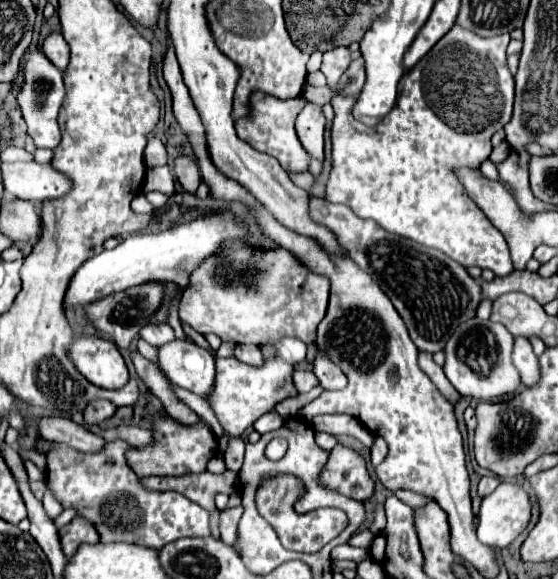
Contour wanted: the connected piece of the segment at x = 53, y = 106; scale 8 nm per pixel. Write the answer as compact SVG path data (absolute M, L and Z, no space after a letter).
M29 49L27 51L27 63L25 63L25 85L21 87L19 93L19 107L23 111L25 123L27 123L27 133L35 141L37 147L45 149L55 149L61 141L61 129L57 125L59 109L65 101L65 83L61 71L47 61L47 57L39 49Z

